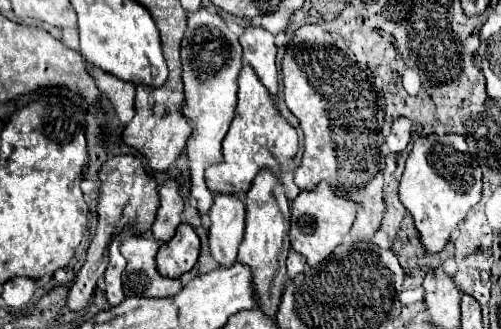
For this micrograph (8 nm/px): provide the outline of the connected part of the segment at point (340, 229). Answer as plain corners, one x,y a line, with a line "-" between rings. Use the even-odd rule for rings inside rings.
320,182
312,192
300,192
298,198
292,202
292,228
290,228
290,242
292,248
306,256
308,266
316,266
322,260
330,256
330,252
342,244
344,236
350,232
354,216
356,216
356,204
348,200
340,200
332,188
324,182

